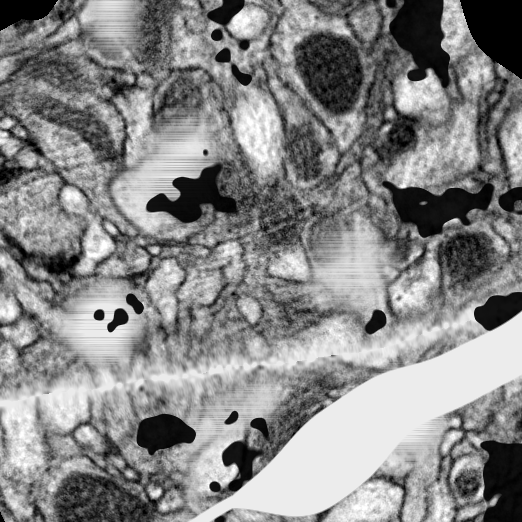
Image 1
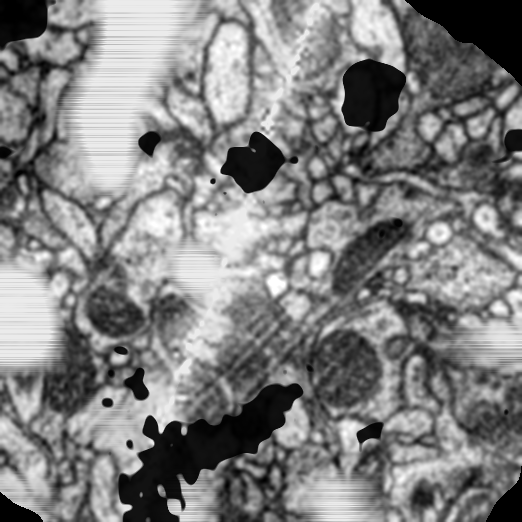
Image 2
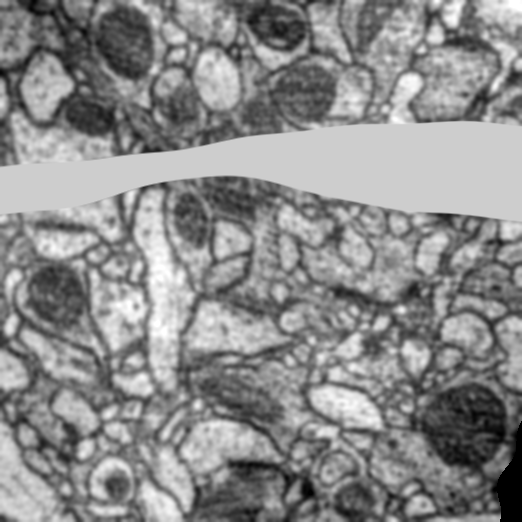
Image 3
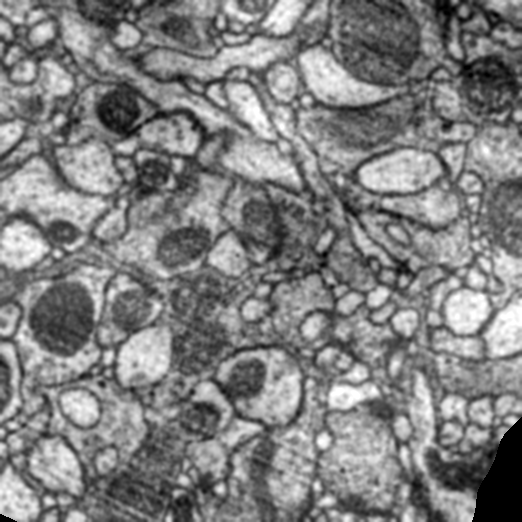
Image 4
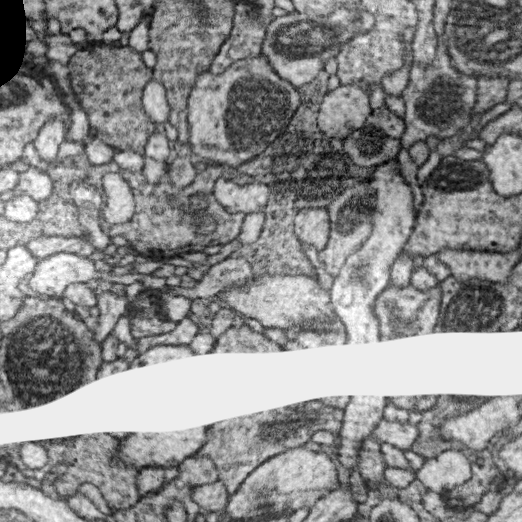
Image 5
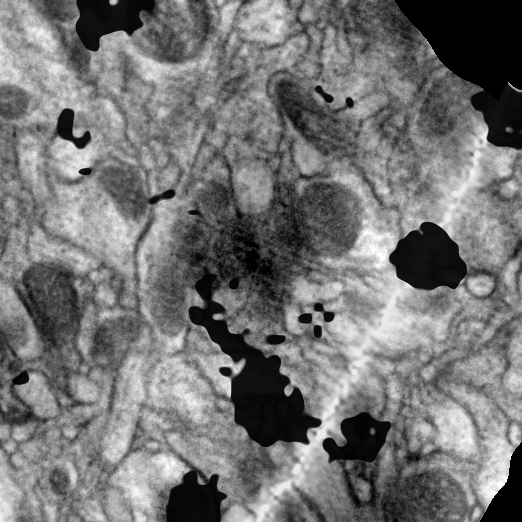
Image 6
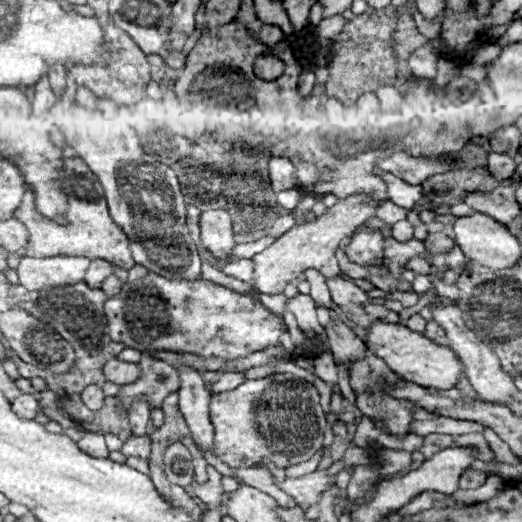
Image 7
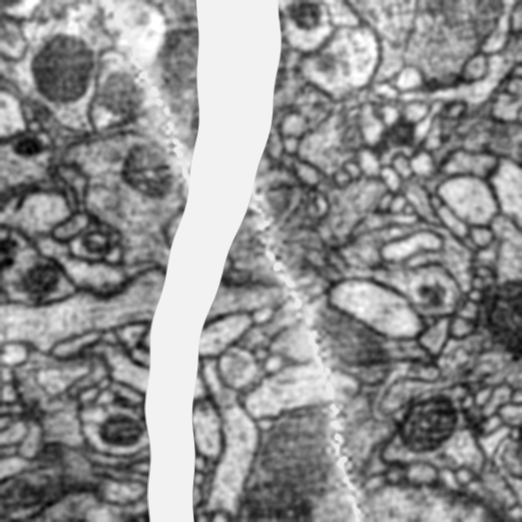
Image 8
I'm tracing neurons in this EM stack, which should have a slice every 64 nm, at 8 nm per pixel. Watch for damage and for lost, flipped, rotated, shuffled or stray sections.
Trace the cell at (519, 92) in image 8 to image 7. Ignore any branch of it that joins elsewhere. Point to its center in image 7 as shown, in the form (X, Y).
(424, 62)

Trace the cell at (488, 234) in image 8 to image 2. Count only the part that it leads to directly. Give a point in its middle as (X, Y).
(323, 129)

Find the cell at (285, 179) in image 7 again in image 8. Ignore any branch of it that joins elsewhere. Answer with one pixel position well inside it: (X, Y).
(293, 124)

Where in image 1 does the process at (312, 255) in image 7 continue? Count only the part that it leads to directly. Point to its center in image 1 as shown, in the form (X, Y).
(338, 336)

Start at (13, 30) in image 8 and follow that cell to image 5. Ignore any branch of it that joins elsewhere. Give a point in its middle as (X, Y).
(490, 91)

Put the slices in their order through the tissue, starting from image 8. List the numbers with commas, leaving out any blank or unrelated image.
8, 4, 1, 3, 5, 6, 2, 7

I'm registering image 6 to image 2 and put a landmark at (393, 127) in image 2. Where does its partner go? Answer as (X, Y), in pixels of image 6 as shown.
(480, 399)

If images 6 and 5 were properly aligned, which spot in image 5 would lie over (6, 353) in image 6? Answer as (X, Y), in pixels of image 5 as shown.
(492, 452)

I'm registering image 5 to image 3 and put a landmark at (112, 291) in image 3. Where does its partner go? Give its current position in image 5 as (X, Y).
(420, 297)

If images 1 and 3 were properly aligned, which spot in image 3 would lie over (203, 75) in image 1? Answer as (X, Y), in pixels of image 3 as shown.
(249, 15)

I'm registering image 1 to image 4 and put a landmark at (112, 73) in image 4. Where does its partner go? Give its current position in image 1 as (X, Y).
(498, 273)

